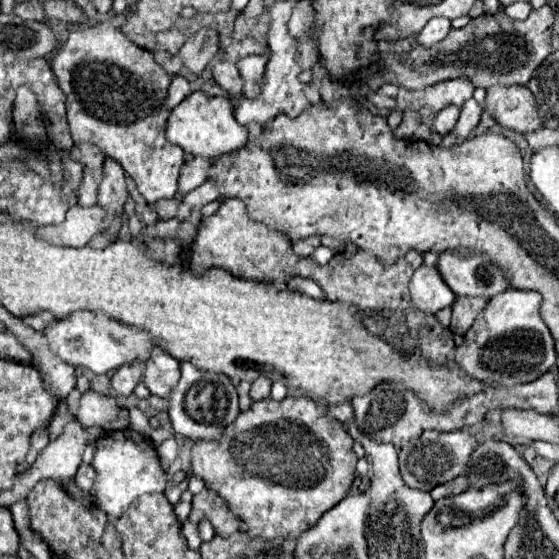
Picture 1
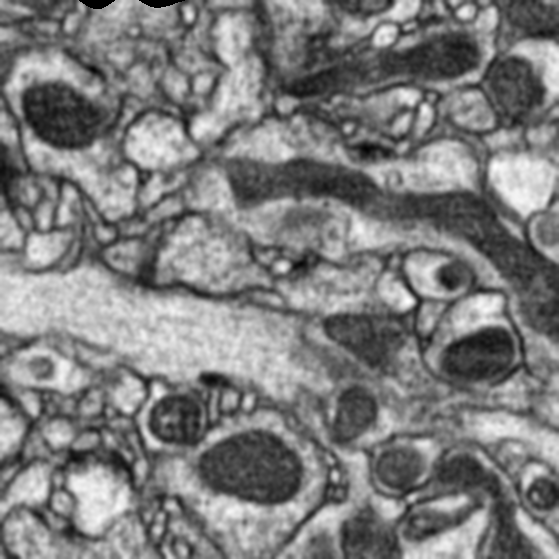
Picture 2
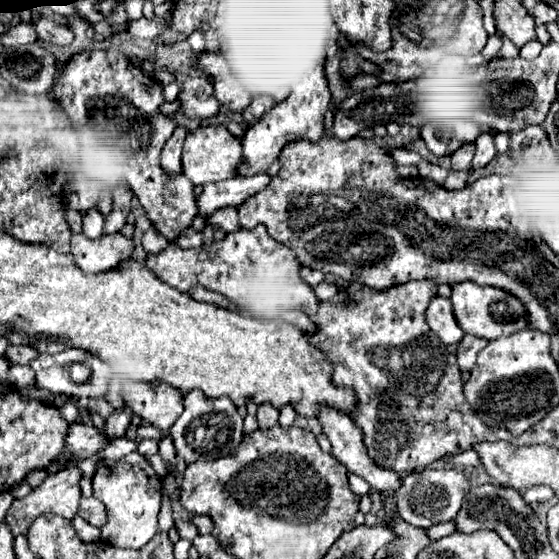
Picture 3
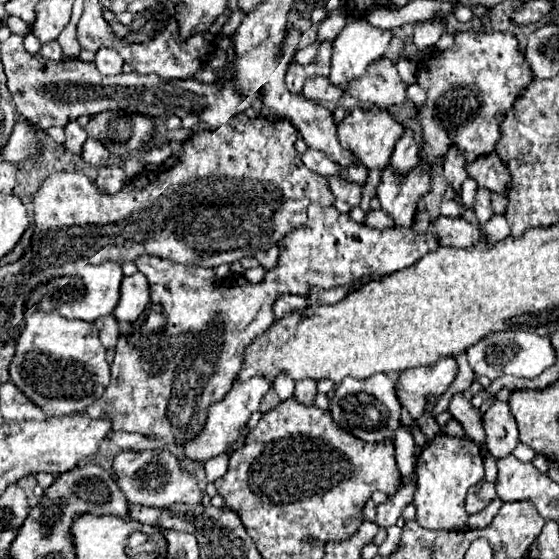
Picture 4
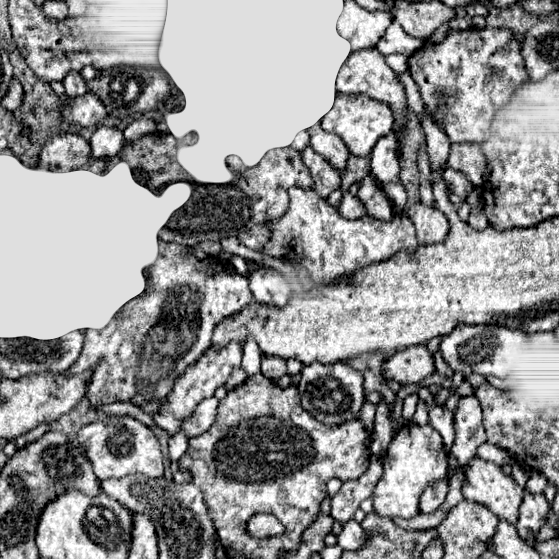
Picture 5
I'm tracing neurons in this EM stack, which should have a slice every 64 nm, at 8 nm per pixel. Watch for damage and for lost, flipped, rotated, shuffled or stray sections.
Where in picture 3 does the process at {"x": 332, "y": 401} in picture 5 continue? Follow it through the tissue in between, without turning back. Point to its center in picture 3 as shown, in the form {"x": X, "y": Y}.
{"x": 208, "y": 430}

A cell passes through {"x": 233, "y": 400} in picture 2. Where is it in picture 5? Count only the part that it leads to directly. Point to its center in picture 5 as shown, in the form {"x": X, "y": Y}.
{"x": 273, "y": 368}

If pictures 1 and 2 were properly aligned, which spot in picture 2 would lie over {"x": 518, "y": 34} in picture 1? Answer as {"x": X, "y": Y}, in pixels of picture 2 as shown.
{"x": 467, "y": 35}

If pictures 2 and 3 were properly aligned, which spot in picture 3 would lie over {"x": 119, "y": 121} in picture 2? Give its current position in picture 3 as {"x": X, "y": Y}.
{"x": 177, "y": 132}

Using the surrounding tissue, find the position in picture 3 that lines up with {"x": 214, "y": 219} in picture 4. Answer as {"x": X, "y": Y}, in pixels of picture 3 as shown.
{"x": 361, "y": 238}

